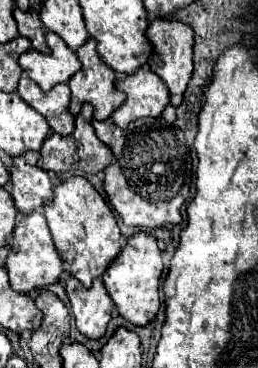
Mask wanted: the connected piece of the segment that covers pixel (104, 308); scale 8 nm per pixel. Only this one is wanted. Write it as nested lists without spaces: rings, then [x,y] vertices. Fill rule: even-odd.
[[[69,275],[65,279],[65,291],[71,301],[77,329],[89,339],[103,337],[113,311],[113,299],[107,295],[103,281],[95,279],[93,285],[85,289],[79,279]]]

